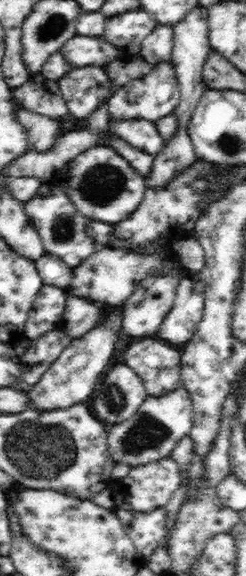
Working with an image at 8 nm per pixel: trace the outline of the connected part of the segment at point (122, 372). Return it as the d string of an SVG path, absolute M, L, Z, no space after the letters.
M123 361L121 366L109 368L107 376L103 378L103 386L99 386L95 398L93 398L93 412L104 424L117 424L131 418L137 409L148 397L142 379Z

